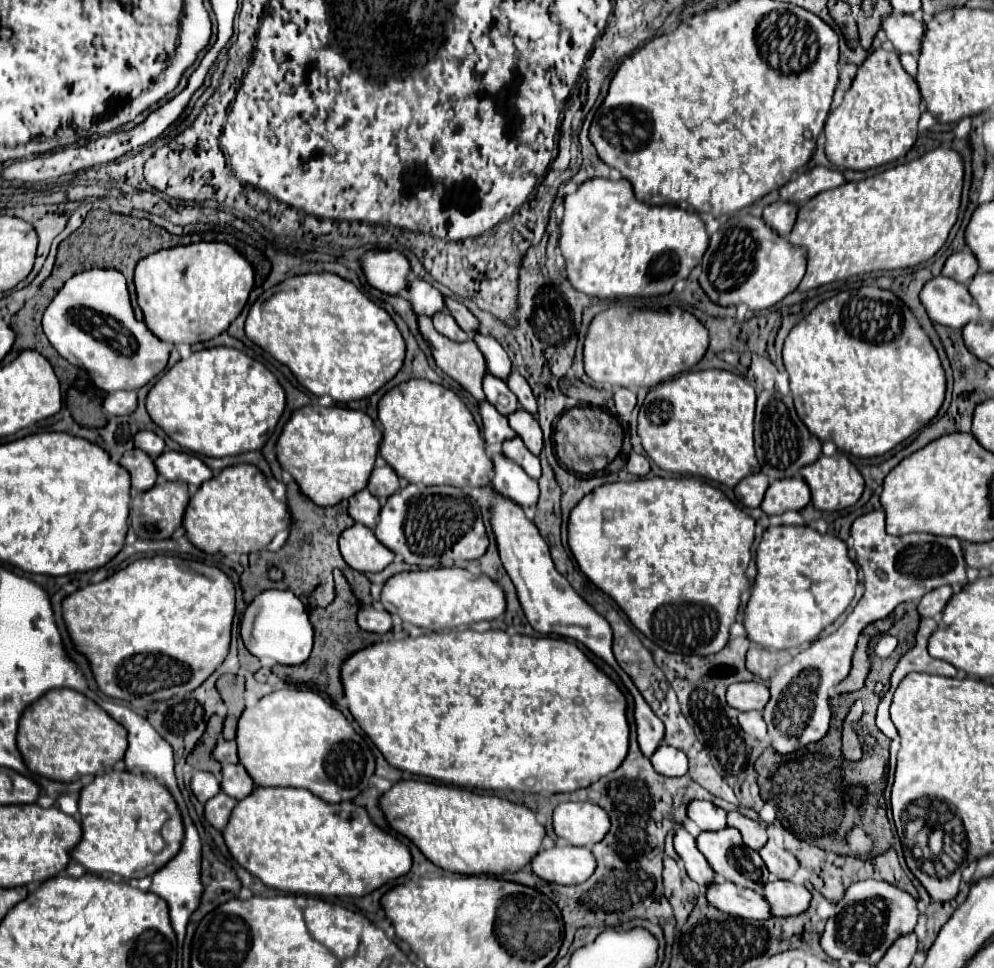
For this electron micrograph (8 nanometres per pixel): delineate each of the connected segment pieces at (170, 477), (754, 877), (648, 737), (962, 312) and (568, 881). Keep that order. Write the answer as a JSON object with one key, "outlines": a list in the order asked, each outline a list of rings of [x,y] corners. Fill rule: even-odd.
{"outlines":[[[[165,451],[155,461],[155,469],[167,481],[183,481],[187,485],[199,487],[211,479],[211,469],[191,453],[183,451]]],[[[725,827],[719,831],[703,831],[697,835],[695,841],[697,841],[697,849],[703,853],[703,857],[707,859],[707,863],[711,865],[711,869],[715,871],[717,877],[727,879],[741,887],[749,887],[749,889],[759,889],[763,885],[761,883],[761,875],[763,875],[761,857],[757,855],[757,851],[749,849],[743,843],[739,831],[735,831],[733,827]]],[[[619,673],[619,677],[635,701],[633,717],[635,717],[635,725],[637,725],[637,743],[639,743],[643,755],[651,757],[655,747],[659,747],[659,743],[663,739],[663,723],[655,713],[651,713],[651,709],[647,707],[647,701],[641,697],[641,693],[637,691],[637,687],[629,679],[629,675]]],[[[943,275],[929,279],[919,299],[933,323],[947,327],[963,327],[971,317],[977,315],[975,301],[971,299],[967,287],[963,283],[955,283]]],[[[551,847],[541,849],[531,859],[531,871],[551,883],[559,885],[577,885],[591,877],[595,871],[595,857],[591,857],[589,849],[583,847]]]]}

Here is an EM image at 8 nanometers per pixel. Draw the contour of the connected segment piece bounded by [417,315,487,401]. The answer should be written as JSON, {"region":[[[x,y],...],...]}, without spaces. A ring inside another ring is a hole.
{"region":[[[417,315],[417,323],[419,323],[419,331],[423,333],[423,337],[427,339],[427,343],[433,349],[433,359],[435,359],[437,367],[443,373],[447,373],[449,377],[453,377],[477,401],[485,399],[481,381],[483,381],[483,375],[487,373],[487,369],[485,369],[483,353],[477,351],[475,343],[471,339],[467,339],[467,341],[459,343],[461,345],[461,351],[459,351],[455,341],[447,339],[445,335],[439,335],[435,331],[429,317]]]}

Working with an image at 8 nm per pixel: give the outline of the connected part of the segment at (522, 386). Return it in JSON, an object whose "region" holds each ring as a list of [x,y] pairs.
{"region":[[[511,371],[505,383],[507,383],[507,387],[517,395],[517,399],[519,399],[519,403],[521,403],[521,407],[523,407],[525,411],[537,413],[537,401],[535,401],[535,397],[533,397],[533,391],[531,391],[529,383],[527,383],[517,371]]]}

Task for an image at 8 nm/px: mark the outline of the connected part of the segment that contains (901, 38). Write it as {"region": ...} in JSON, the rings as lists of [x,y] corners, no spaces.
{"region":[[[891,13],[883,19],[881,29],[885,31],[887,39],[893,43],[895,51],[901,53],[911,53],[919,55],[921,51],[921,41],[925,33],[925,23],[915,19],[913,15],[901,15],[901,13]]]}

